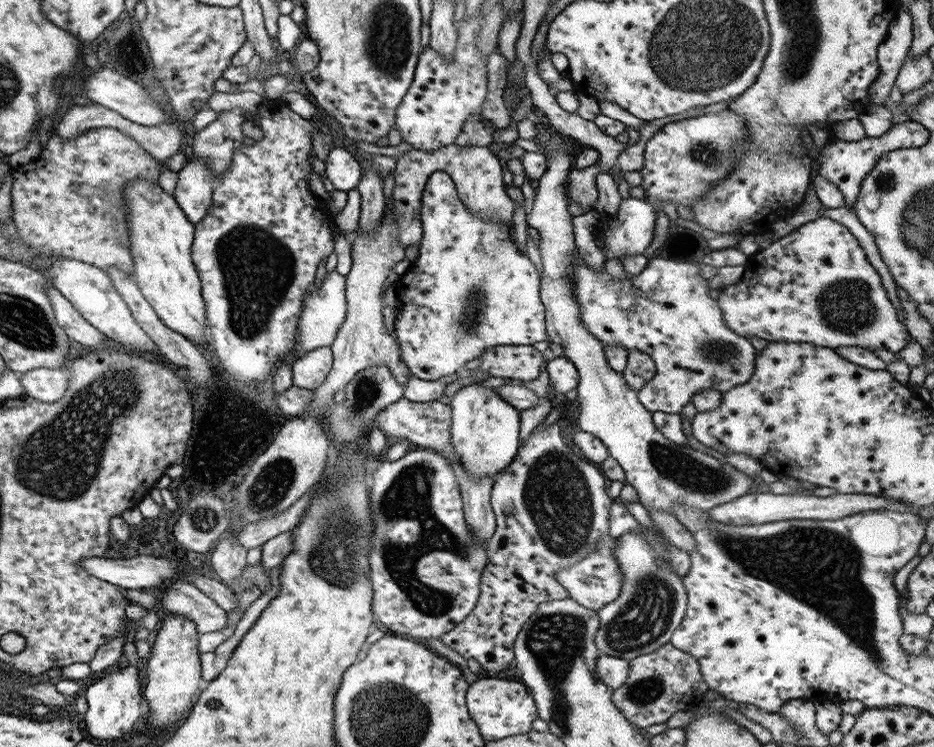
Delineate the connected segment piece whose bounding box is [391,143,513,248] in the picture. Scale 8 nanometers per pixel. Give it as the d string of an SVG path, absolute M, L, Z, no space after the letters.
M451 143L431 151L412 148L400 153L397 158L391 198L395 205L395 213L399 215L395 223L398 224L398 242L401 247L419 246L422 236L419 216L422 190L427 178L436 171L445 172L449 176L457 196L471 213L487 221L501 221L512 232L513 203L504 191L501 178L502 162L489 150L488 146L459 146Z

